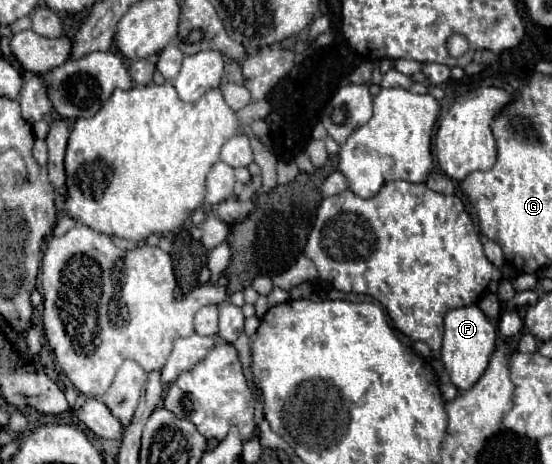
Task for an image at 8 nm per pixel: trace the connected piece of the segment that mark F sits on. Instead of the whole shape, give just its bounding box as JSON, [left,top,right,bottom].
[442,307,496,391]

